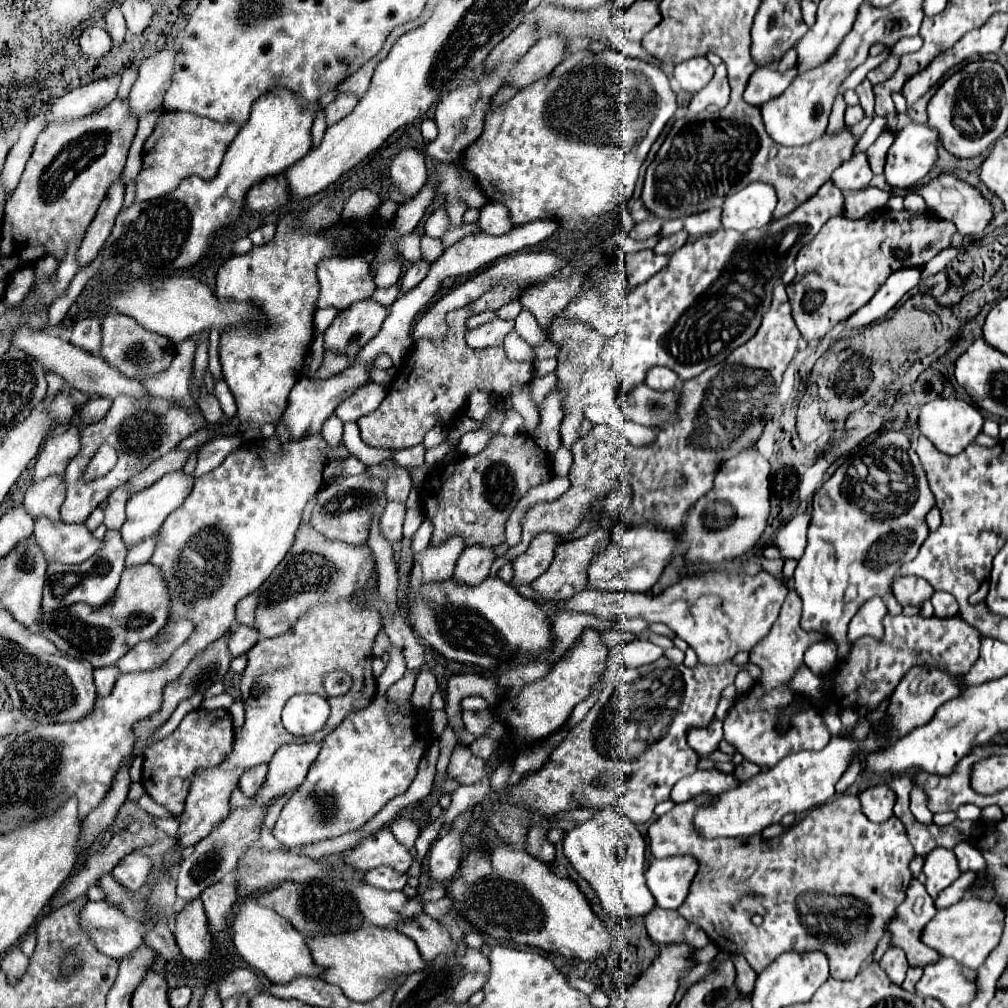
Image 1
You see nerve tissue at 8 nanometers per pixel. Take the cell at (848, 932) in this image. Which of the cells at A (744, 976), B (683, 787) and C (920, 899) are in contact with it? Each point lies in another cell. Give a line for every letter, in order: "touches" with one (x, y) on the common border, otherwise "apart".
A: touches (746, 960)
B: touches (696, 797)
C: touches (899, 904)

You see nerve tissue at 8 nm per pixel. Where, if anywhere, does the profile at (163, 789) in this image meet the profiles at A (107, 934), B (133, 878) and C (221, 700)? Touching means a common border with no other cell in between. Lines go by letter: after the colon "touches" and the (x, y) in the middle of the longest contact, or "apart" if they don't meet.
A: apart
B: apart
C: touches (213, 710)

